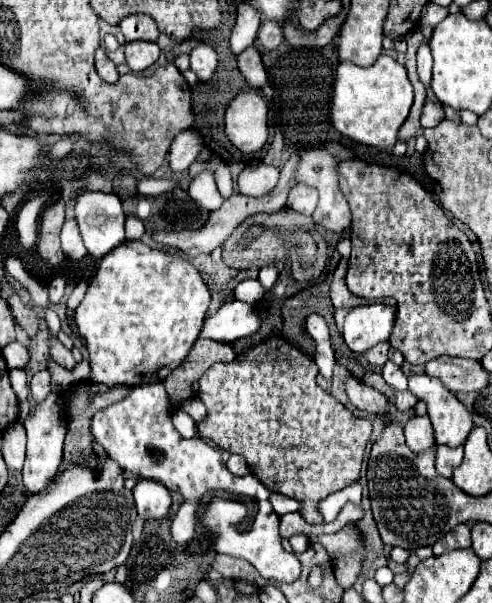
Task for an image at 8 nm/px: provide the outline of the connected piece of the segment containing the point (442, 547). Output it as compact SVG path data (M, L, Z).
M465 524L455 526L451 532L447 532L445 538L441 538L439 542L433 544L433 554L445 554L449 550L459 550L459 548L469 548L471 546L471 538L469 538L469 528Z

